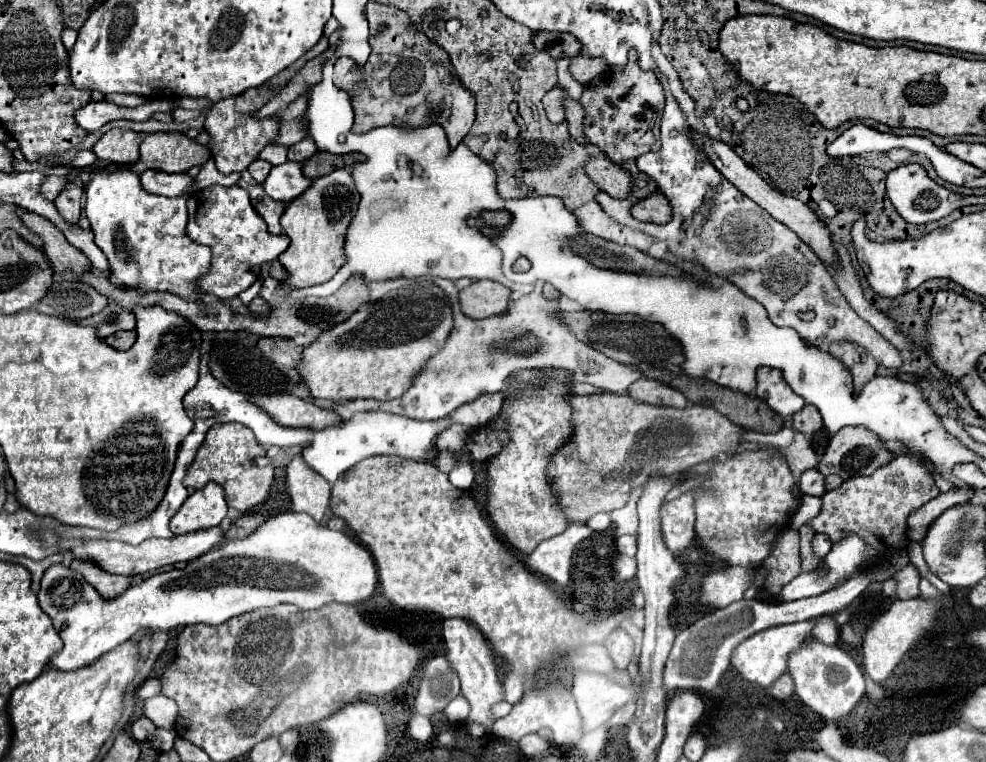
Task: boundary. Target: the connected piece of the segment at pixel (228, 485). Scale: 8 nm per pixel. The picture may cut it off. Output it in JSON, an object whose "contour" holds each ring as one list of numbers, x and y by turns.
{"contour":[[217,423,207,431,205,441,197,451,195,461,191,463,191,469,187,469,187,477,183,479,183,483,187,485,187,489,197,491,209,481,215,481,225,489,227,505,243,513,263,503,263,499,269,495,273,477,275,477,273,467,255,465,253,459,261,455,265,455,265,449,255,441,255,435,251,429,247,429,241,423]]}

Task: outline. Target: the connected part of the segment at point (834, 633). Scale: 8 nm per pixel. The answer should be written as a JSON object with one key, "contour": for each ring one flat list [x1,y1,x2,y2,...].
{"contour":[[823,615,823,617,819,617,819,621,813,629,813,637,819,637,819,641,823,641,823,645,837,645,839,629,837,629,837,625,833,625,829,615]]}

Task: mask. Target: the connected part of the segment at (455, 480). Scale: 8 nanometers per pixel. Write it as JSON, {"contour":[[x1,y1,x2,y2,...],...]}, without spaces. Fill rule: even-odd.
{"contour":[[463,459,463,463,459,461,459,465,455,465,455,469,449,473,449,481,459,489,469,489,473,479,475,479,475,471,471,459]]}

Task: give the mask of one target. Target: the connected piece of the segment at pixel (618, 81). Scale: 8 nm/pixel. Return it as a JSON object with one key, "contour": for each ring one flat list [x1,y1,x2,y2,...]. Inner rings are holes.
{"contour":[[629,49,629,63,625,67,611,67,609,71,605,71,603,75,595,77,583,91,581,95,581,105,585,107,585,123,583,123,583,131,585,137,589,139,591,145,599,147,613,163,619,163,623,159,637,159,641,153,645,151,657,151,661,141,659,141,659,121,663,115,663,107,665,107,665,95,663,95,663,85,659,81,659,77,653,71,643,71,637,65,637,51],[647,129,653,129,655,133,655,143,653,145,637,145,637,139,643,137,643,133]]}

